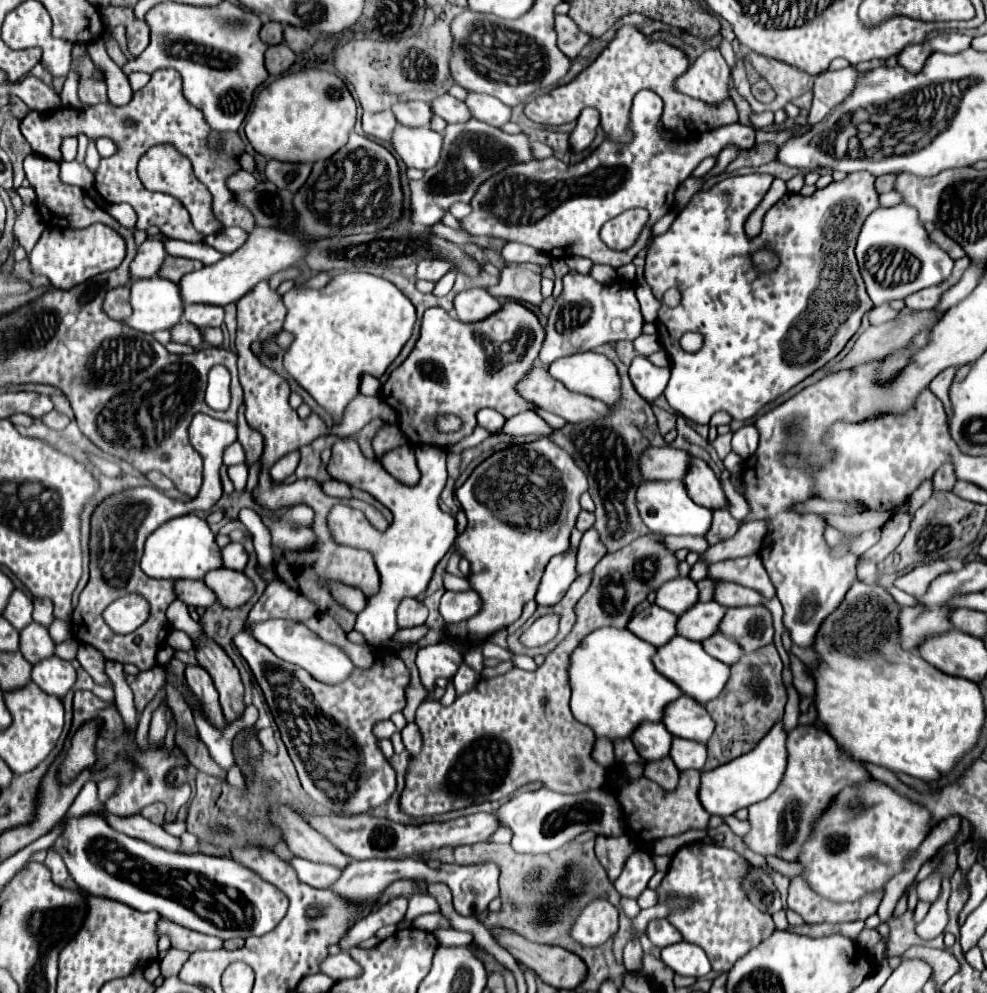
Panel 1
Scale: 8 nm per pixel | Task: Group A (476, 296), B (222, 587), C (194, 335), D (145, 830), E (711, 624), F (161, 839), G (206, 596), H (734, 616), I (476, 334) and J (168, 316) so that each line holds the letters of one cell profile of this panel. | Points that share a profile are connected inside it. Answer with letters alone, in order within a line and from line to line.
A
B
C
D F
E
G
H
I
J

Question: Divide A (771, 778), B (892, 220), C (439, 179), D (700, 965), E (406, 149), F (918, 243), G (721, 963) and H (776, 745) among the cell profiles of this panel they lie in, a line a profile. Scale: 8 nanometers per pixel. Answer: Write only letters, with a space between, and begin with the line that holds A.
A H
B F
C
D
E
G

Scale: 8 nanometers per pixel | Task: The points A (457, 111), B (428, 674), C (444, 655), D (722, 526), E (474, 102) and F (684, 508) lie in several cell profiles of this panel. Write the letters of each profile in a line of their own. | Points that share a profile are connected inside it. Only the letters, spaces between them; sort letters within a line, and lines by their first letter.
A
B C
D
E
F

